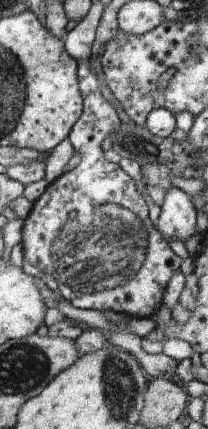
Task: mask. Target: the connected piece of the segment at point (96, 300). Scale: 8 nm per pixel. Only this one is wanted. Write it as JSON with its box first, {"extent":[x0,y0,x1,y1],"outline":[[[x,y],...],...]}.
{"extent":[23,58,179,318],"outline":[[[89,58],[78,66],[80,90],[84,97],[84,115],[73,126],[68,137],[73,151],[81,155],[80,163],[61,176],[50,178],[45,193],[34,202],[31,215],[24,220],[23,253],[27,263],[51,275],[60,286],[63,297],[86,310],[114,311],[133,318],[149,318],[161,307],[165,285],[179,267],[179,257],[167,247],[159,231],[147,223],[147,203],[133,187],[133,181],[107,161],[105,150],[109,135],[120,121],[115,107],[101,93],[101,85],[89,68]]]}

